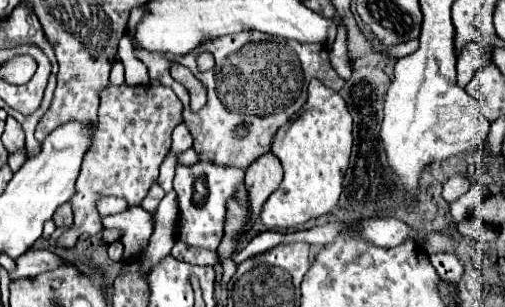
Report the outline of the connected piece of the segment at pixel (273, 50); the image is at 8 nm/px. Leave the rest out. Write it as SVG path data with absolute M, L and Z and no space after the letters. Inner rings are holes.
M242 31L232 35L222 35L202 43L194 51L180 55L176 61L186 65L196 79L206 87L208 101L202 111L190 111L190 91L170 77L170 61L172 55L146 51L142 47L134 47L134 55L148 67L150 79L170 87L176 97L184 103L184 123L190 129L194 139L194 151L200 161L216 163L216 165L234 165L246 169L256 157L266 153L272 147L276 131L286 125L292 115L296 115L306 103L308 83L310 79L320 79L326 87L340 91L344 79L330 67L328 49L322 45L302 45L298 41L265 35L257 31ZM200 51L212 51L216 65L214 69L202 73L196 67L196 55ZM242 121L252 123L250 135L238 139L234 137L234 127Z

